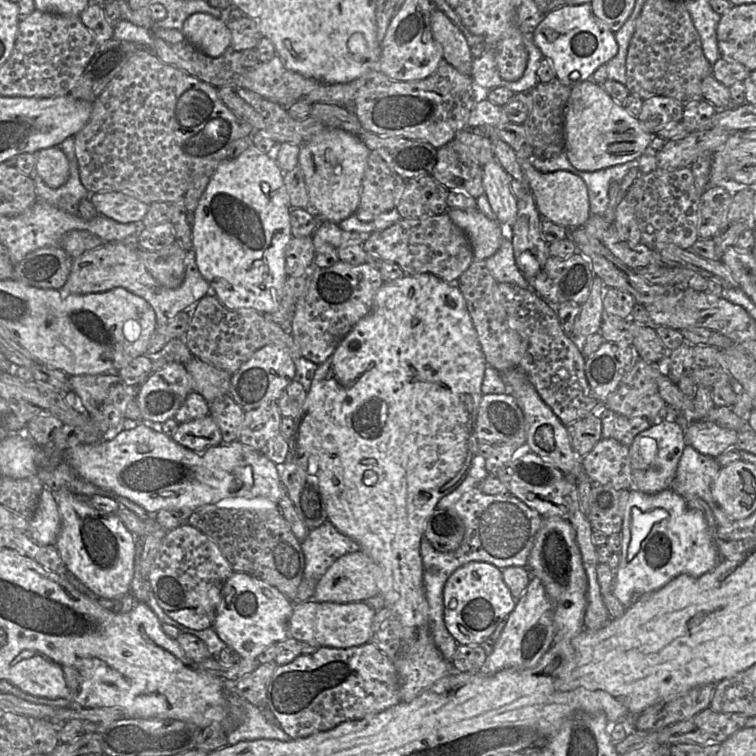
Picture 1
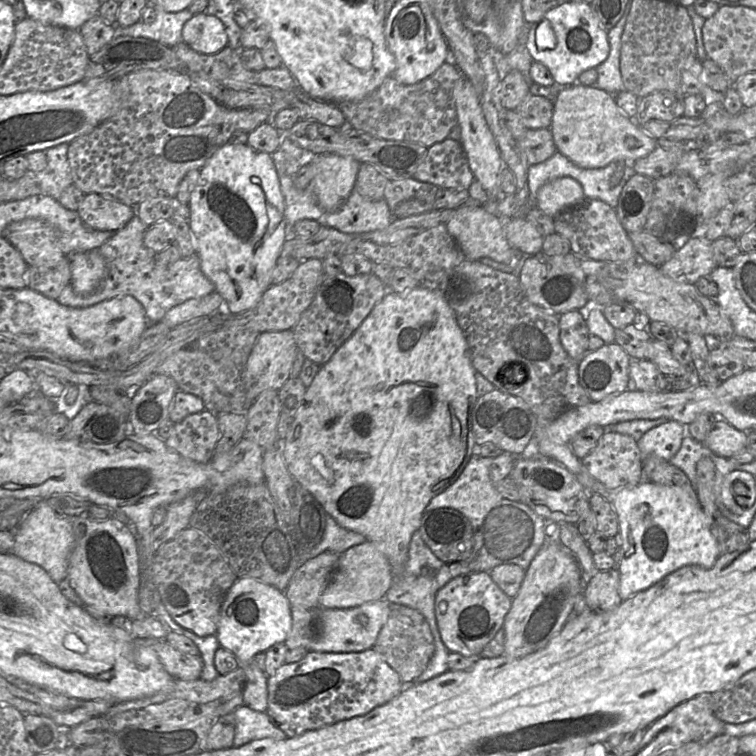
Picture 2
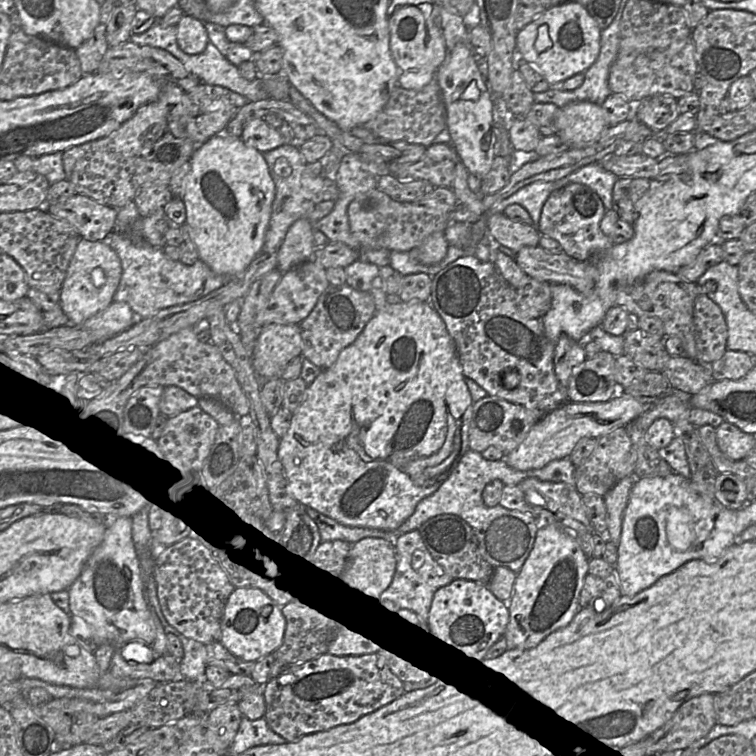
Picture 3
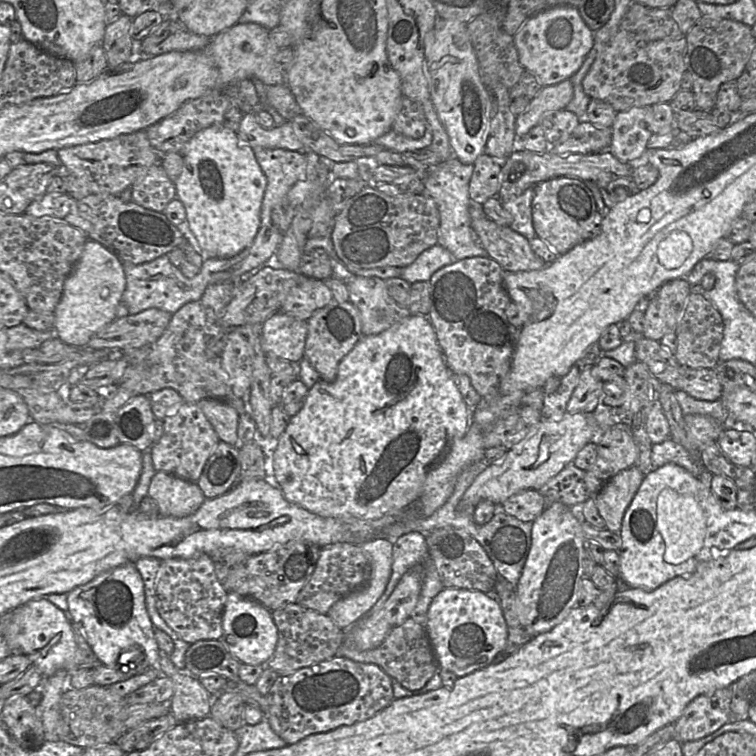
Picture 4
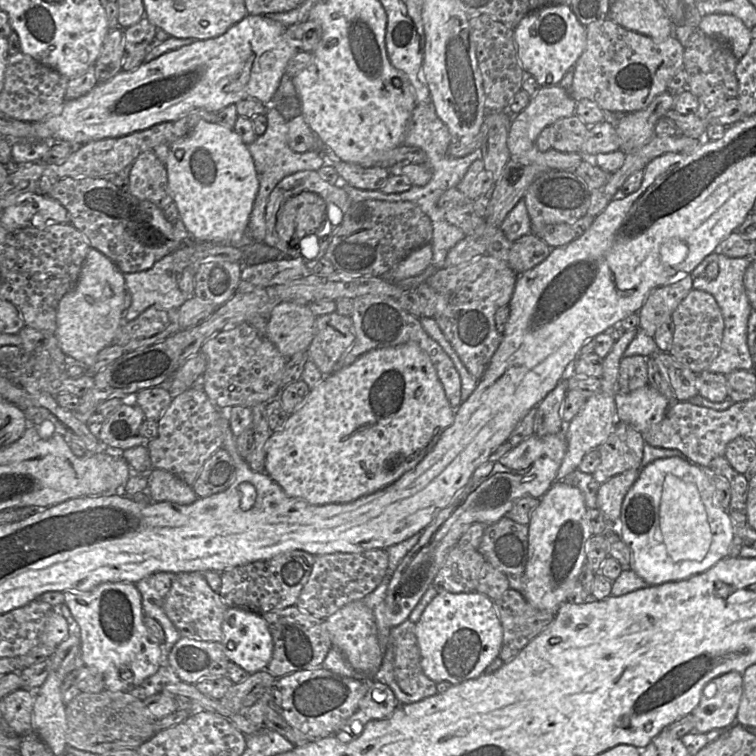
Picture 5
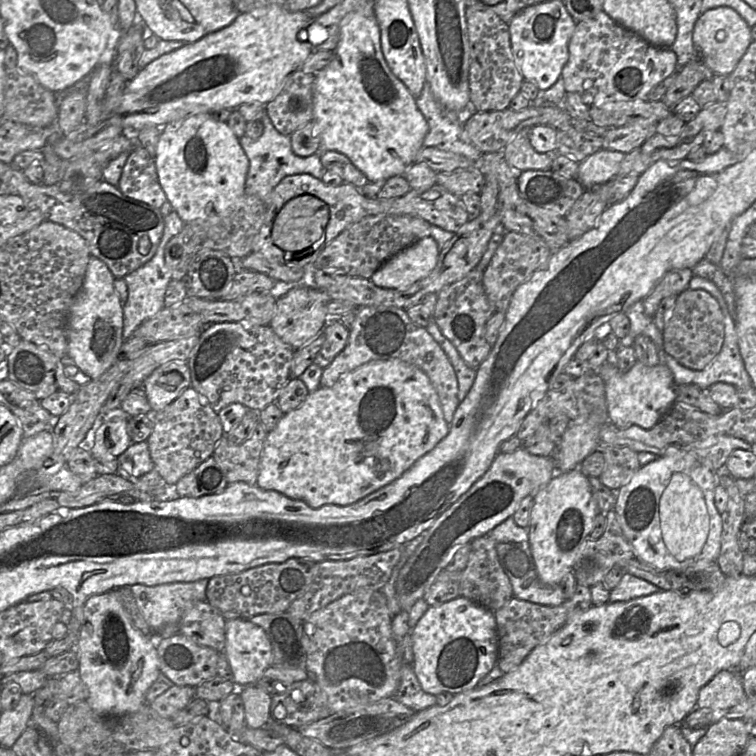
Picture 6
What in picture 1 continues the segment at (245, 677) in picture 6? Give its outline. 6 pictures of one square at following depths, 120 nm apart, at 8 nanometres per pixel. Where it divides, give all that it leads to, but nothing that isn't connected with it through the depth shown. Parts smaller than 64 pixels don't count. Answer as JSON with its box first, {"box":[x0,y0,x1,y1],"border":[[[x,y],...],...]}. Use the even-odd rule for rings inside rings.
{"box":[213,572,293,661],"border":[[[234,572],[222,589],[213,628],[240,658],[258,661],[259,654],[266,648],[289,637],[288,622],[293,608],[293,602],[276,587],[247,573]]]}

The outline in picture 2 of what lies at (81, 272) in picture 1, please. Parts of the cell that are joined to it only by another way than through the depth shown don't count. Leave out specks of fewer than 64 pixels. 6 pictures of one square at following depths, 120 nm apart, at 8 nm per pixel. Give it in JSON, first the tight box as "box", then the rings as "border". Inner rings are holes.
{"box":[56,215,215,324],"border":[[[135,215],[99,247],[99,252],[106,262],[107,274],[97,290],[88,295],[79,295],[74,292],[71,285],[67,285],[56,300],[63,306],[85,308],[130,295],[143,306],[149,324],[155,324],[159,323],[173,307],[215,291],[215,285],[201,271],[200,259],[196,253],[187,258],[180,258],[170,265],[158,263],[155,253],[144,244],[146,230],[147,226]]]}

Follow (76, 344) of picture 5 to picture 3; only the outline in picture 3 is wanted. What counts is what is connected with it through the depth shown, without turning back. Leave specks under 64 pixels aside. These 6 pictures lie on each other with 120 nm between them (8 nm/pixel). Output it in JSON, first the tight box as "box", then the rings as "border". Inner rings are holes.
{"box":[59,239,122,327],"border":[[[79,239],[68,265],[59,296],[59,305],[68,318],[67,326],[80,327],[88,319],[105,310],[113,302],[113,297],[119,286],[121,275],[122,268],[120,259],[107,241]]]}

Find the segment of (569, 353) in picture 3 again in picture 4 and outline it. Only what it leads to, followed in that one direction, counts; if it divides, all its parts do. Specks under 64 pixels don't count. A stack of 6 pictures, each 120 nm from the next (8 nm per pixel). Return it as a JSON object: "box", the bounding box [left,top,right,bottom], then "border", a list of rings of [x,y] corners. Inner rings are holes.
{"box":[542,365,580,420],"border":[[[574,365],[562,377],[551,377],[543,387],[542,419],[559,420],[566,413],[566,405],[578,384],[580,377],[579,365]]]}

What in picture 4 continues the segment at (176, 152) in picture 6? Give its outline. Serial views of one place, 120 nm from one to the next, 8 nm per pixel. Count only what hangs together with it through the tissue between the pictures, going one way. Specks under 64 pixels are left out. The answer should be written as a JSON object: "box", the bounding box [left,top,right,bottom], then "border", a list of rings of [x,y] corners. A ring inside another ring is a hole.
{"box":[174,125,267,258],"border":[[[213,125],[197,132],[185,146],[183,169],[174,181],[176,198],[184,205],[186,221],[195,236],[201,255],[206,258],[229,258],[248,248],[260,226],[260,214],[267,178],[254,150],[239,135],[224,125]]]}

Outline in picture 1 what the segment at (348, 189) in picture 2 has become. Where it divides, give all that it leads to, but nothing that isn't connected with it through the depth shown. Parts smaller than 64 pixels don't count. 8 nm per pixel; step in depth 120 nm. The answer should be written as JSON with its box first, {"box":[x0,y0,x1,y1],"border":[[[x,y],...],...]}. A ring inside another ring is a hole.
{"box":[298,127,370,224],"border":[[[329,127],[301,147],[298,166],[304,172],[310,206],[315,208],[324,220],[339,224],[356,213],[360,204],[362,182],[370,153],[369,148],[358,136],[342,129]]]}

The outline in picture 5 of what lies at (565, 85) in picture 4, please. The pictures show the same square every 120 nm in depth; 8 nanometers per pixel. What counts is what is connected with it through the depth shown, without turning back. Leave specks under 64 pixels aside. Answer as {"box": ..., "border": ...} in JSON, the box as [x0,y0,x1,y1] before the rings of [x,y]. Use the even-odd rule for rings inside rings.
{"box":[507,85,583,173],"border":[[[559,85],[541,87],[538,93],[531,97],[529,104],[520,113],[513,116],[507,138],[510,158],[523,164],[535,163],[547,166],[552,170],[564,170],[574,173],[575,168],[582,162],[583,155],[580,153],[560,152],[554,148],[540,151],[536,145],[536,140],[545,127],[552,126],[558,119],[574,115],[576,103],[577,101]]]}

